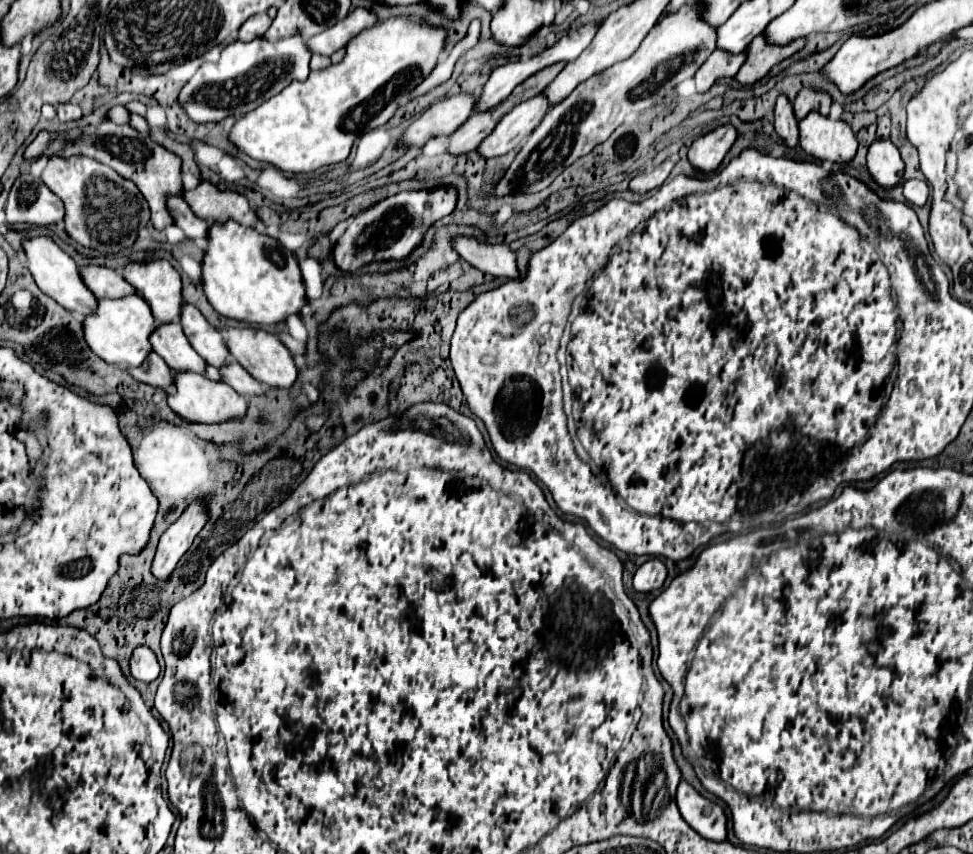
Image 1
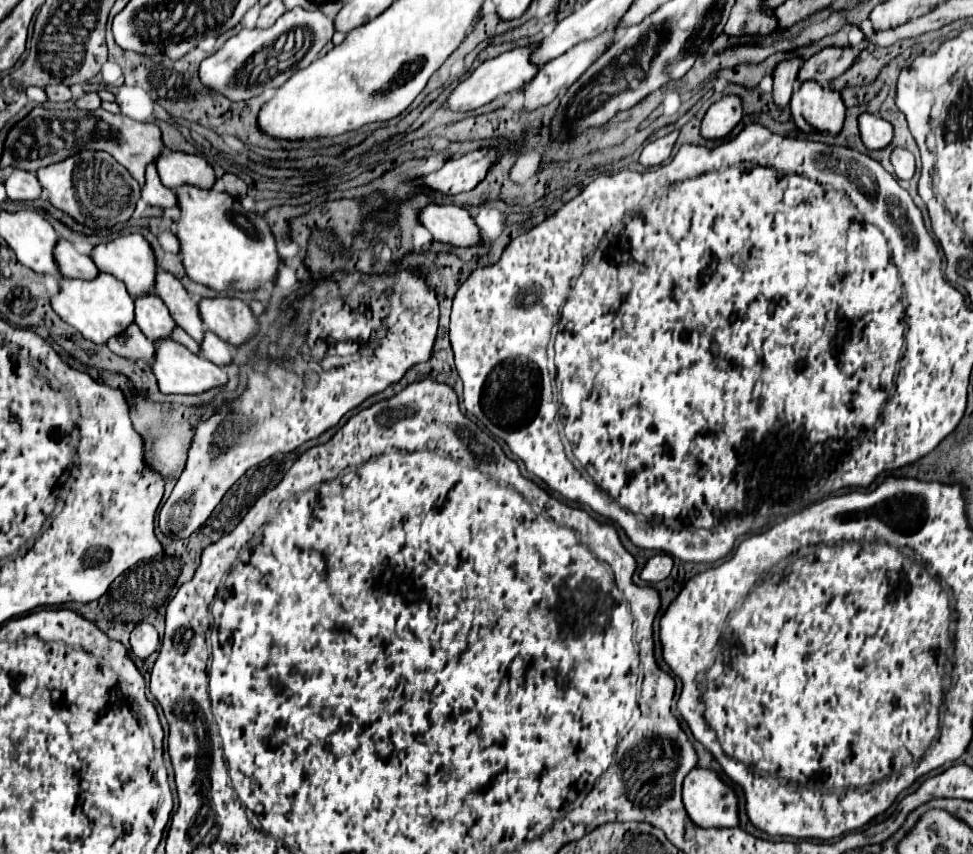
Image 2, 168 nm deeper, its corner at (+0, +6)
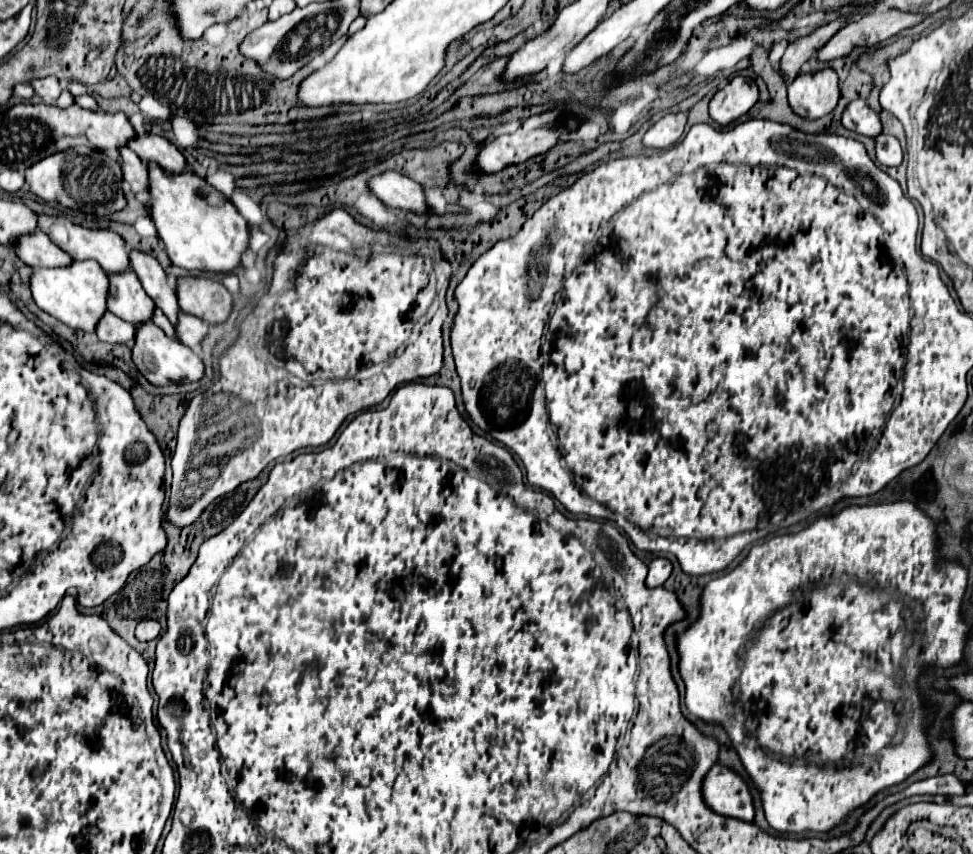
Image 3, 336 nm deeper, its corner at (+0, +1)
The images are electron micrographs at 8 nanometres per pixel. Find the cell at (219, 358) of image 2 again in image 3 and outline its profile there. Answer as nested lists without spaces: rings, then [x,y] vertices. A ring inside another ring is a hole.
[[[180,312],[178,314],[178,322],[176,322],[176,338],[186,344],[188,348],[200,352],[200,340],[204,338],[206,330],[208,330],[208,324],[192,314],[184,314]]]

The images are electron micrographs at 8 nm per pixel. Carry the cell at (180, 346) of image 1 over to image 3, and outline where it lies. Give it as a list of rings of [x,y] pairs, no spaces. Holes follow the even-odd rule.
[[[132,270],[108,274],[108,280],[110,284],[106,306],[110,312],[114,312],[118,318],[126,322],[132,322],[134,326],[138,326],[138,322],[146,322],[152,318],[154,302],[150,302],[150,296],[142,290]]]

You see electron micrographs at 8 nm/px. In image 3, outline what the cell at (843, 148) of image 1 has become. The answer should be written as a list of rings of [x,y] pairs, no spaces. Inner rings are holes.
[[[822,68],[816,72],[800,72],[788,84],[788,102],[802,118],[822,118],[832,112],[840,98],[838,74],[834,68]]]

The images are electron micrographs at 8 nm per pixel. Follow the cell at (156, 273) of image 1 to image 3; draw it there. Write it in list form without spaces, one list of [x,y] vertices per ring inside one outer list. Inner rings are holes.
[[[38,214],[38,230],[46,232],[50,240],[60,246],[64,252],[68,252],[72,258],[94,258],[104,272],[114,272],[114,270],[126,270],[128,268],[128,248],[124,246],[124,240],[120,234],[106,230],[106,228],[84,228],[80,224],[70,222],[64,216],[48,216],[48,214]]]

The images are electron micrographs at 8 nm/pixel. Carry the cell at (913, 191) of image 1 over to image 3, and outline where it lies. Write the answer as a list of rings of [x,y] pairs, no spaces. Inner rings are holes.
[[[878,134],[876,138],[876,160],[884,166],[898,166],[902,162],[900,142],[890,134]]]

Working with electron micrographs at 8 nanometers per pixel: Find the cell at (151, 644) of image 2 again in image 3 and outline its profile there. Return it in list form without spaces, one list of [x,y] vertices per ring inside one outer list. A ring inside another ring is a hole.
[[[146,618],[146,620],[140,620],[136,626],[136,638],[142,642],[154,640],[158,634],[160,634],[160,622],[158,620]]]

